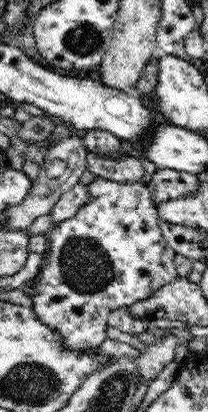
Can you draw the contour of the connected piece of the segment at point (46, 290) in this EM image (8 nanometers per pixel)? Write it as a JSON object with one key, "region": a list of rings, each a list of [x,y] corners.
{"region":[[[97,177],[93,182],[88,184],[88,186],[91,200],[89,200],[79,212],[76,212],[68,219],[58,222],[57,226],[51,229],[47,234],[49,252],[48,264],[41,272],[37,287],[31,292],[31,307],[34,309],[34,313],[38,316],[39,320],[43,321],[43,324],[51,324],[51,328],[55,328],[54,331],[58,332],[59,336],[63,336],[62,343],[67,344],[67,348],[98,348],[99,345],[108,338],[105,334],[105,330],[107,330],[109,314],[111,314],[115,308],[126,308],[138,300],[146,299],[149,295],[155,294],[162,286],[178,278],[174,264],[176,252],[169,246],[167,239],[163,236],[159,219],[157,219],[158,213],[156,212],[156,208],[154,208],[151,192],[148,190],[146,181],[143,180],[141,183],[124,183]]]}

